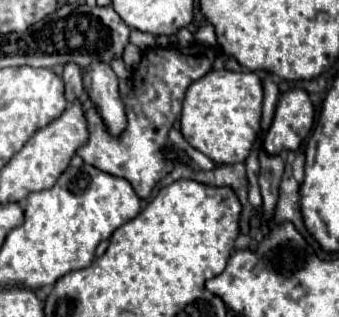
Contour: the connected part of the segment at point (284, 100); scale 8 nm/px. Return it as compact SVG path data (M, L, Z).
M289 90L280 96L273 122L263 138L263 150L271 156L283 150L297 150L310 135L315 121L315 108L303 90Z

